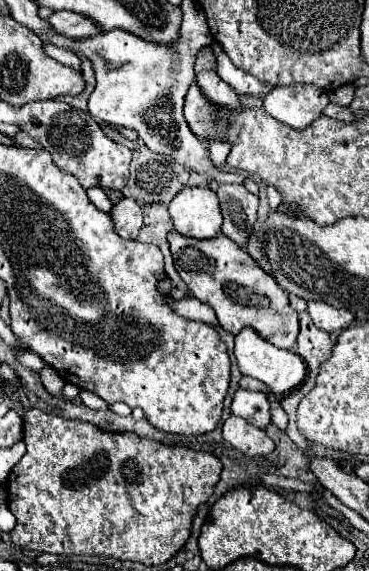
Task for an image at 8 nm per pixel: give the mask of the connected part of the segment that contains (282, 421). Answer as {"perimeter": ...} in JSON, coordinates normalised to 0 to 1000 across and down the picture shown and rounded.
{"perimeter":[[[737,697],[737,739],[743,739],[764,757],[770,757],[775,746],[780,746],[780,729],[775,729],[775,722],[764,722],[759,704],[748,704],[743,697]]]}

